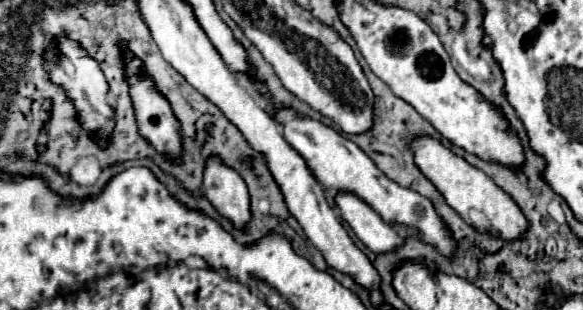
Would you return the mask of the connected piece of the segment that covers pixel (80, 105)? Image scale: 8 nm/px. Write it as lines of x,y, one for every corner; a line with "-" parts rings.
59,36
55,46
45,52
45,72
51,84
59,86
67,100
73,102
77,122
79,126
87,132
87,136
99,146
107,148
113,136
113,126
115,126
115,108
107,104
107,92
109,84
105,80
105,74
99,68
99,62
87,54
85,48
79,46
77,40
71,40
67,36

